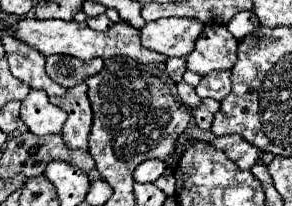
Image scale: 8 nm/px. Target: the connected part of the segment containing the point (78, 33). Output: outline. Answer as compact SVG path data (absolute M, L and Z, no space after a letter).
M23 18L17 22L17 38L27 42L29 46L37 48L41 54L51 56L51 54L69 54L81 60L91 60L91 58L117 58L117 56L127 56L133 58L141 64L165 64L167 56L147 50L141 46L139 40L139 30L133 28L127 22L115 22L109 30L105 32L95 32L91 30L85 22L63 22L63 20L35 20L35 18Z

